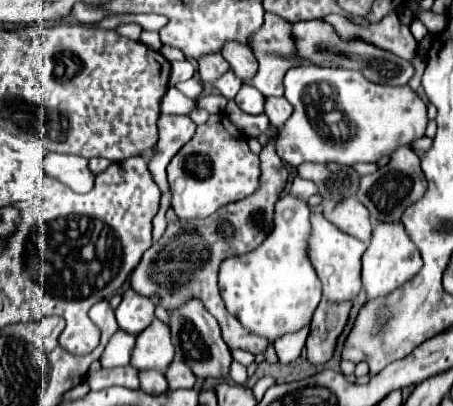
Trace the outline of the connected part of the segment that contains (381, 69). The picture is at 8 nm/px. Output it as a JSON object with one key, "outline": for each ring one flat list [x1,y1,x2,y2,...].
{"outline":[[319,20,293,24,291,36,293,36,295,48,297,48,297,52,301,52,301,56,309,56,309,60,317,60,317,64,325,62,325,60,333,60,333,62,337,62,343,68,357,68,373,84,407,86,409,80,415,74,415,68,407,60,401,60,401,58,393,56,391,52,385,52,381,48,373,48,373,46,369,46,365,42,343,42,343,40,337,40,337,36,333,36,333,28,329,28,329,24,321,24]]}

